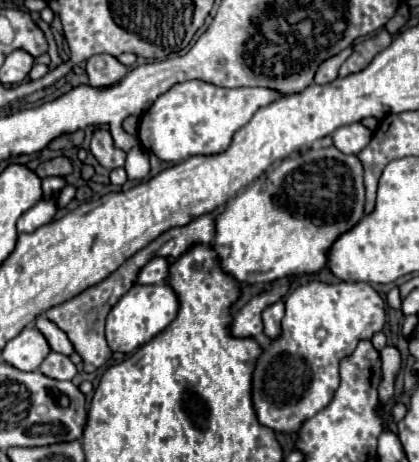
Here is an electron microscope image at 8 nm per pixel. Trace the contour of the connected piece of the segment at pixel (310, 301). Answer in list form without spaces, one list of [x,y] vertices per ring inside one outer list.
[[[309,280],[289,292],[281,334],[269,340],[255,362],[251,396],[257,420],[281,434],[299,432],[301,424],[327,408],[339,388],[339,362],[353,354],[361,340],[371,340],[385,324],[383,298],[363,282],[323,284]]]

